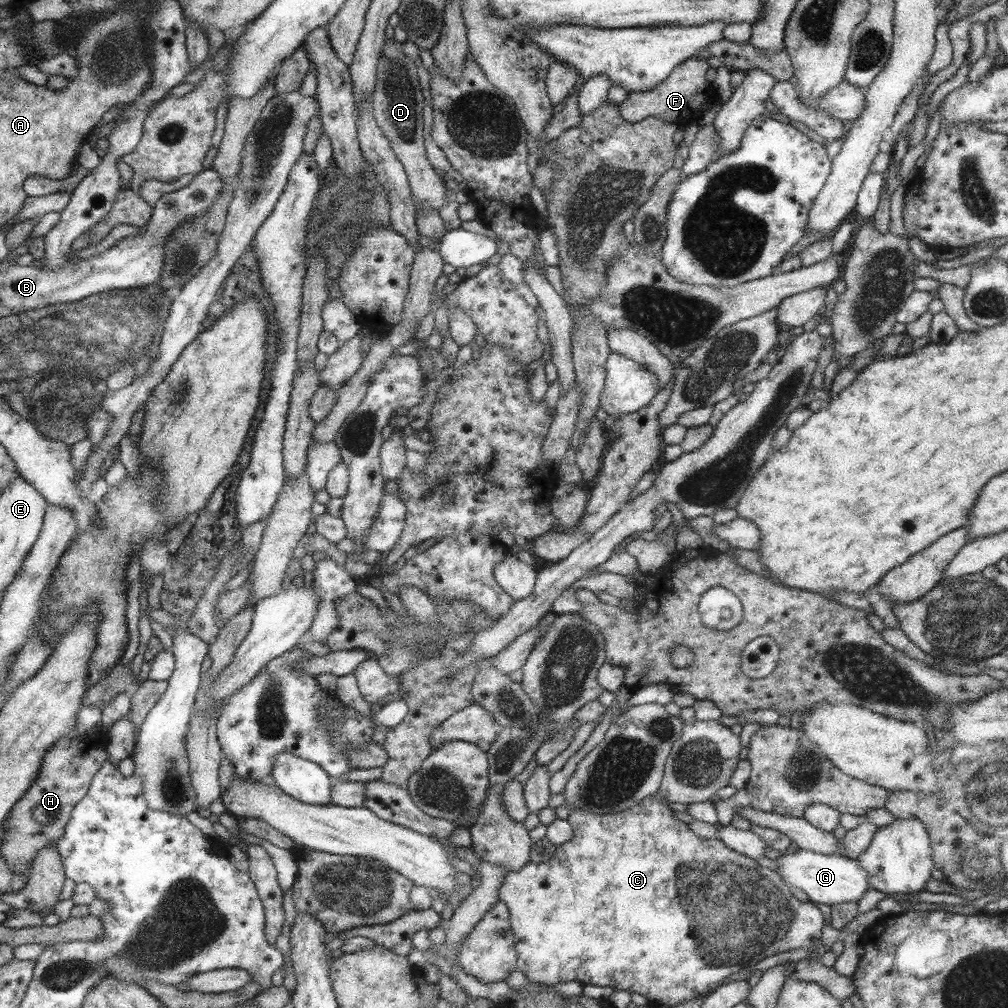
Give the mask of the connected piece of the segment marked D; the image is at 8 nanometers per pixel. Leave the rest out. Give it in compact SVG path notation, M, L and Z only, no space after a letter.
M383 40L383 49L379 55L375 74L377 81L372 94L372 113L379 131L387 139L390 149L406 172L415 211L425 208L437 211L445 203L444 194L449 192L442 183L441 174L435 171L425 159L421 119L421 108L425 106L423 104L425 98L419 87L414 62L405 57L400 46L401 44L394 40Z

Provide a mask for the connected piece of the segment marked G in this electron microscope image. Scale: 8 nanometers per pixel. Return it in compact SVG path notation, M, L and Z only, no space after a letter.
M799 850L790 853L783 851L775 859L777 874L784 878L785 884L805 892L809 902L817 904L839 904L839 902L855 902L869 890L868 873L859 866L856 860L841 854L821 854L810 850Z

